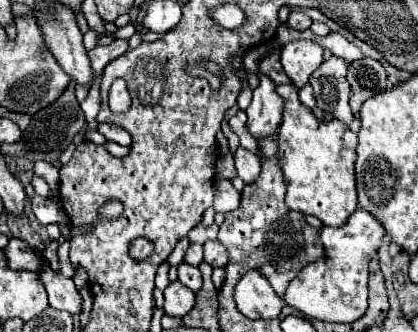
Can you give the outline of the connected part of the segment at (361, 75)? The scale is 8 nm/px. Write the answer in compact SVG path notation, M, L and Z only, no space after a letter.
M363 58L363 60L351 62L347 80L351 84L351 110L355 116L359 114L361 104L367 98L389 88L385 68L381 66L381 62L373 60L373 58Z

